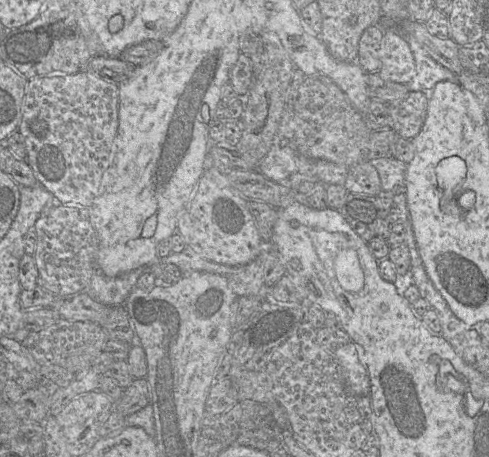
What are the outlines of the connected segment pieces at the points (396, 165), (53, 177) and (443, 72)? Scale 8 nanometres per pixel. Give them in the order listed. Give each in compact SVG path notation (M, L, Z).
M394 157L375 159L371 163L379 174L381 192L390 194L393 198L394 207L396 207L401 214L407 215L405 182L407 165Z
M87 70L76 74L67 74L56 77L40 77L27 81L23 101L22 120L18 128L18 132L24 139L26 148L26 162L32 169L39 186L46 189L59 204L64 206L82 206L89 208L99 195L99 188L102 183L103 174L110 164L112 145L118 129L118 101L118 85L106 82Z
M403 35L408 42L415 61L414 85L424 92L430 92L441 81L458 83L457 76L435 61L412 36Z

